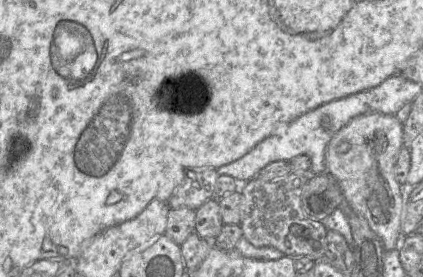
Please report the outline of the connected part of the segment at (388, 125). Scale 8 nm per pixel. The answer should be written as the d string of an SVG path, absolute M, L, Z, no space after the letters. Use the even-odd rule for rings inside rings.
M367 113L354 117L336 132L325 153L327 172L338 181L345 202L367 220L370 228L380 237L385 251L397 249L402 237L400 225L403 199L401 185L395 178L394 167L403 147L403 124L395 115Z

